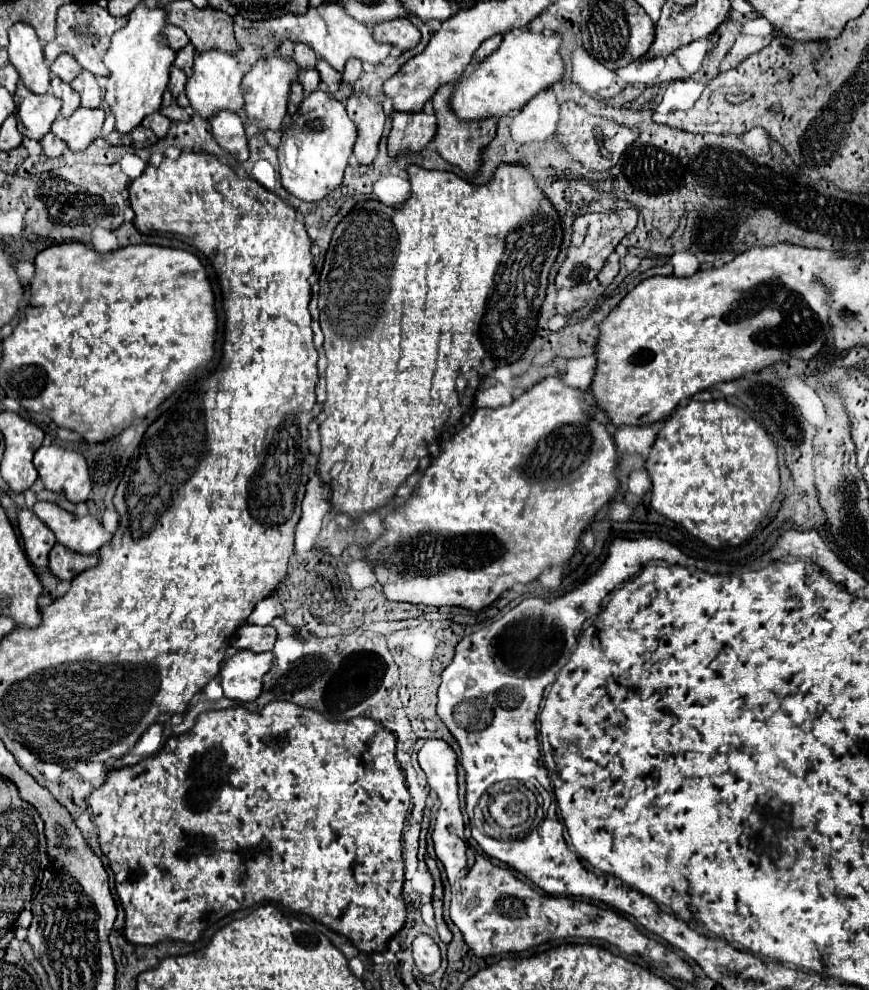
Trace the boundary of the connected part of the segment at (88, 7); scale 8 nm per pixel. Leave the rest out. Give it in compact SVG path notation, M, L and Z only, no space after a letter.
M75 1L67 3L57 13L57 37L45 45L45 59L47 63L53 63L61 53L71 53L79 65L95 75L107 75L107 67L103 65L103 55L109 49L111 35L125 27L127 17L111 17L107 9L99 7L93 1Z

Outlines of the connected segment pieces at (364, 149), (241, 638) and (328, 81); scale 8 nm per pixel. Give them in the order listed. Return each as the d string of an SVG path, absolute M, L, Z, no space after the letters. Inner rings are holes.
M351 95L347 101L349 119L357 127L357 141L353 155L359 165L371 165L377 157L377 145L383 135L385 113L379 103L373 103L367 95Z
M243 623L231 637L229 645L235 649L247 649L253 653L263 653L263 651L273 651L273 643L277 639L275 627L271 625L249 625Z
M319 59L319 61L317 61L317 71L319 71L321 81L325 83L327 91L333 95L333 93L339 89L341 73L339 73L339 71L335 71L331 65L327 65L327 61L323 61L323 59Z

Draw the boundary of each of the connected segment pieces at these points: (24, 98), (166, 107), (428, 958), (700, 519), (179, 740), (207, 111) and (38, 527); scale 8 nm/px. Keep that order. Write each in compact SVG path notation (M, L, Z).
M25 85L17 87L17 93L13 95L13 99L17 103L15 117L19 123L21 135L41 141L49 133L53 121L57 119L61 101L51 93L47 95L29 93Z
M169 91L163 95L161 113L163 113L165 117L169 117L171 121L189 121L187 111L185 111L185 109L181 109L181 107L177 105L177 101L171 97L171 93L169 93Z
M417 935L413 941L413 959L421 973L435 973L441 965L439 945L429 935Z
M687 401L661 425L645 461L651 477L651 505L657 513L683 525L693 537L713 549L741 545L771 509L779 493L777 449L761 425L741 407L727 401Z
M271 701L259 713L243 707L221 711L205 711L197 717L191 731L169 737L167 743L151 757L137 765L111 769L105 783L89 795L93 821L99 829L99 847L107 855L115 873L115 889L125 909L125 937L137 945L155 945L163 939L177 939L185 943L197 941L207 927L209 917L219 921L227 913L253 907L261 901L281 901L293 911L309 913L331 929L343 933L351 943L365 953L383 951L387 941L401 931L407 905L403 901L403 825L411 807L411 795L405 787L405 775L395 757L395 735L371 717L355 717L353 721L329 721L315 709L305 709L289 701Z
M207 51L195 59L193 75L187 81L187 99L191 107L203 117L211 119L219 111L241 111L243 109L243 91L241 91L243 71L239 69L237 61L223 51Z
M23 509L19 513L17 521L19 521L19 533L21 533L21 539L25 545L27 559L31 561L33 567L45 569L49 565L49 551L55 545L55 535L29 509Z

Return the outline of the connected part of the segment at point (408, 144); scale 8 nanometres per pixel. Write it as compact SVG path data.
M393 113L393 127L389 133L389 157L395 159L399 151L421 151L433 139L437 129L435 115Z

